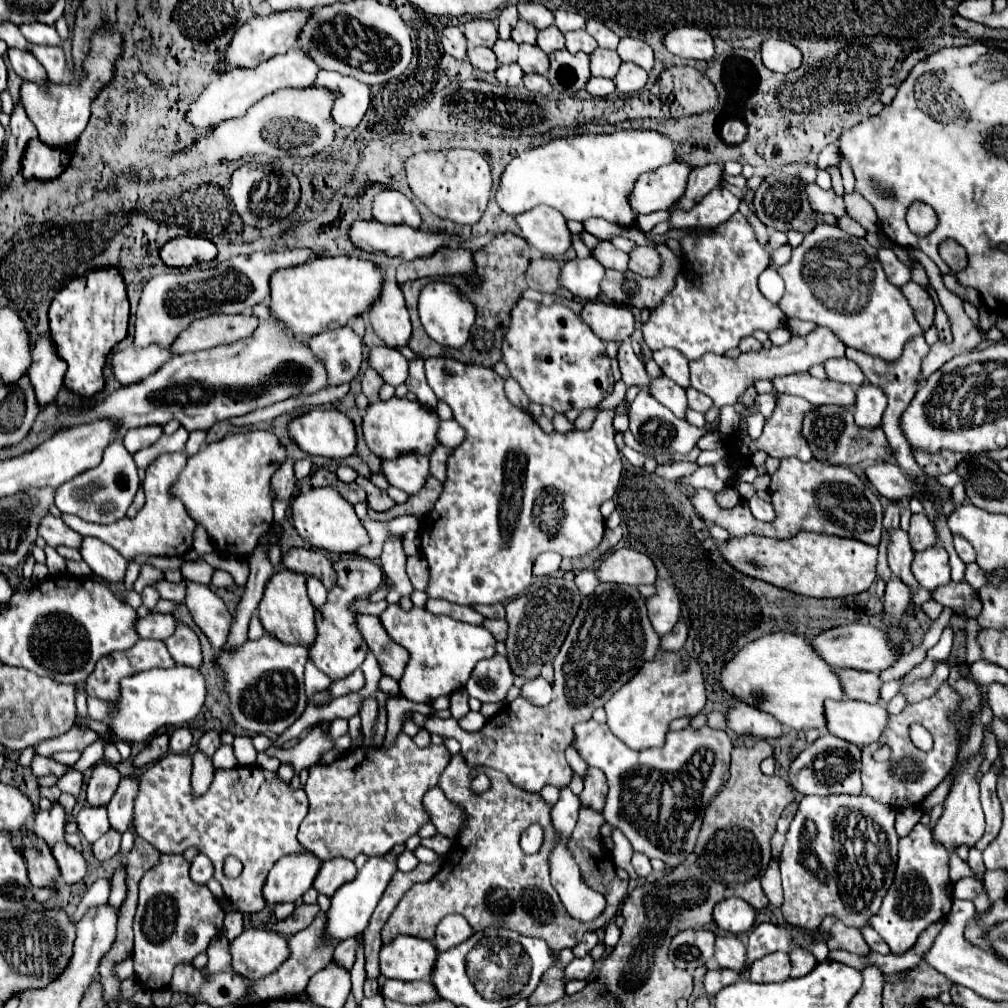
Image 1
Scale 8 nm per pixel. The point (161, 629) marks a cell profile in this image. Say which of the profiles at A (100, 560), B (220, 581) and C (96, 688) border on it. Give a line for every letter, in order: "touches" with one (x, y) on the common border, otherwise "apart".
A: apart
B: apart
C: touches (151, 639)

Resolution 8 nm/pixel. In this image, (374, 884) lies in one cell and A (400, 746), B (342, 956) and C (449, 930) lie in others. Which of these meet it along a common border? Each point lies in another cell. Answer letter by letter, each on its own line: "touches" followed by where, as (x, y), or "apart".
A: touches (387, 851)
B: touches (349, 937)
C: apart

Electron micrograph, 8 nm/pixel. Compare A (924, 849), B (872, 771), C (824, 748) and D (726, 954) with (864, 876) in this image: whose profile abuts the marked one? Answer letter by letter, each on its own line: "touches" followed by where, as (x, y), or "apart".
A: touches (892, 882)
B: touches (877, 801)
C: touches (830, 794)
D: apart

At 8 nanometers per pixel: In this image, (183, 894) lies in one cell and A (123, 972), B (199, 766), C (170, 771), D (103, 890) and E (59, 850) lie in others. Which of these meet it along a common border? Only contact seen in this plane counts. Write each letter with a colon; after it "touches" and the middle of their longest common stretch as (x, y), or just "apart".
A: touches (133, 965)
B: apart
C: touches (171, 853)
D: apart
E: apart

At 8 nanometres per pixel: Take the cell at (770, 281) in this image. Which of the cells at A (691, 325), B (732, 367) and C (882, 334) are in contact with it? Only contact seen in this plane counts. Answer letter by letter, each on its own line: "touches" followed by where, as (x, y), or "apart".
A: touches (760, 290)
B: apart
C: touches (783, 283)

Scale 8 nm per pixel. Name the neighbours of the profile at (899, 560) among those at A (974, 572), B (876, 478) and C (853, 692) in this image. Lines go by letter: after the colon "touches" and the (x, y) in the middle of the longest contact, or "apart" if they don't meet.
A: apart
B: apart
C: apart

